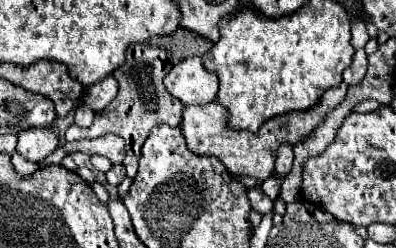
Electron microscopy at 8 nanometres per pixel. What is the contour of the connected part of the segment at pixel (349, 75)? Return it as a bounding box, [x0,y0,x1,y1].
[343,49,367,85]

